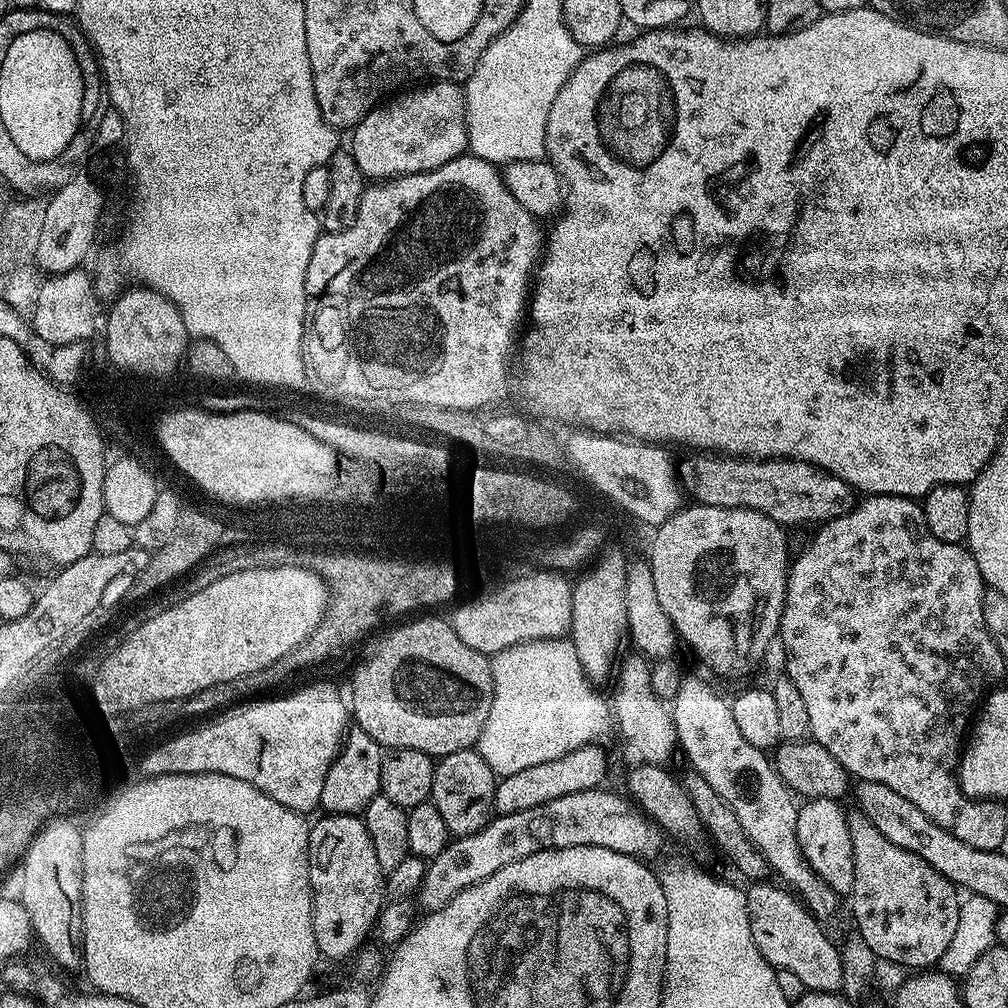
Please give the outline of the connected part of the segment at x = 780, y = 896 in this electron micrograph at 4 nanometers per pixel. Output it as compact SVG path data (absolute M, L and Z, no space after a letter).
M752 882L746 888L746 910L750 914L750 934L754 934L754 946L758 946L762 958L766 958L766 962L770 962L773 968L791 970L797 978L802 978L807 991L839 993L843 986L841 949L836 949L835 942L824 933L825 925L817 920L787 887L779 883L768 883Z

